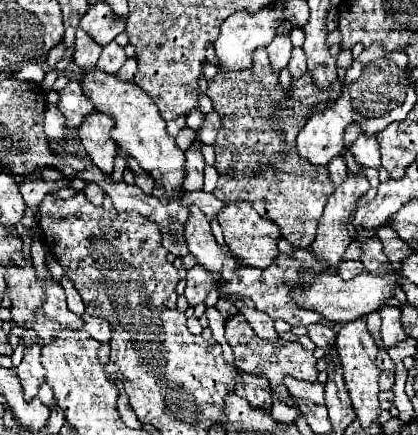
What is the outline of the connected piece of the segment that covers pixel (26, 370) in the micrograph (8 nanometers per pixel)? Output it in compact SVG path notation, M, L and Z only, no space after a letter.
M32 345L26 349L22 363L18 365L18 377L24 389L24 399L32 401L38 395L38 389L46 381L44 367L40 363L40 345Z

